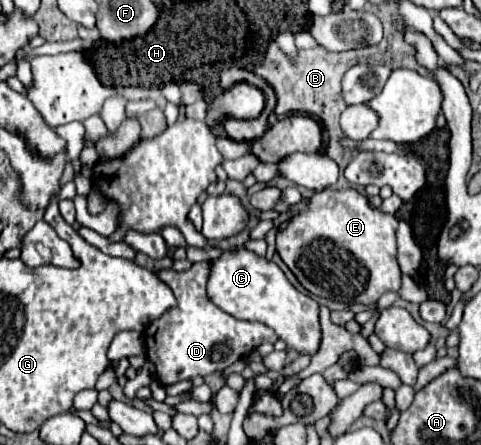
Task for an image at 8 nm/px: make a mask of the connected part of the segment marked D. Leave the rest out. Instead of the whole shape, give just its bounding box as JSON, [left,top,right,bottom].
[143,263,279,385]

